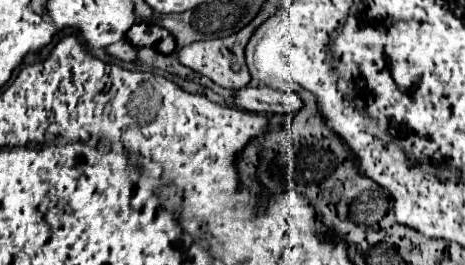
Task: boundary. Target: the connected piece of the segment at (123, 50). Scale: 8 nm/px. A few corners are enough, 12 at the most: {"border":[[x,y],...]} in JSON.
{"border":[[126,38],[106,48],[114,58],[136,62],[138,48]]}

